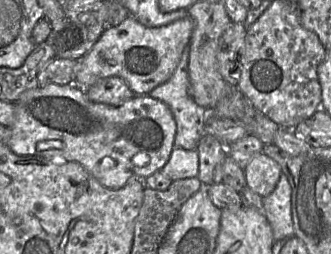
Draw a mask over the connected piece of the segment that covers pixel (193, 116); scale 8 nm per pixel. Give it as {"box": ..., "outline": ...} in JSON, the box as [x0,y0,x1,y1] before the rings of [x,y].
{"box":[149,47,212,150],"outline":[[[189,47],[170,79],[153,89],[149,96],[166,103],[174,115],[177,126],[174,147],[194,150],[204,134],[212,109],[205,109],[191,97],[188,64]]]}

